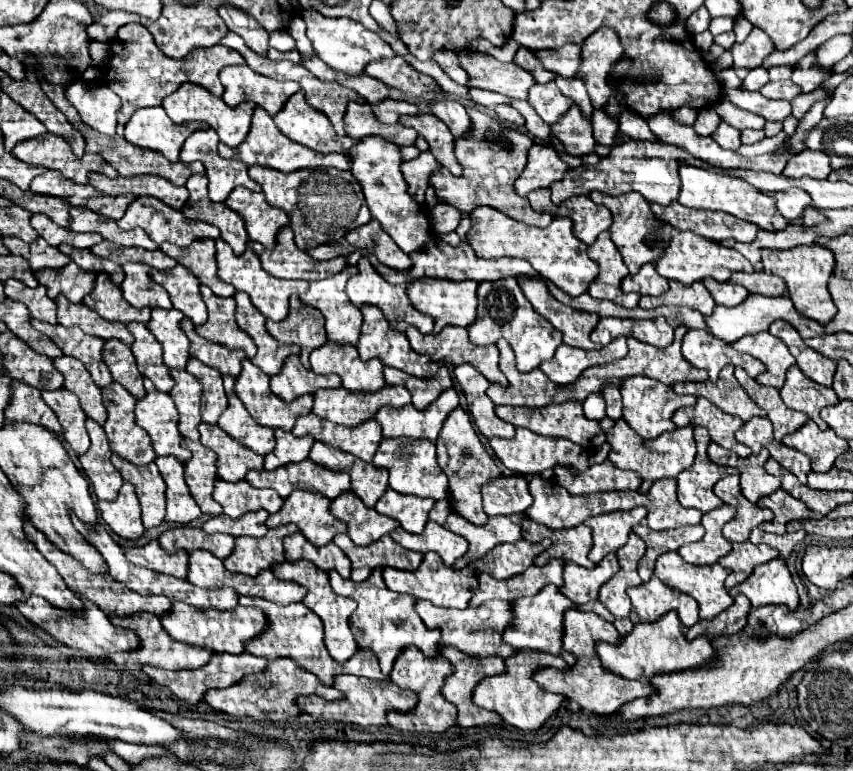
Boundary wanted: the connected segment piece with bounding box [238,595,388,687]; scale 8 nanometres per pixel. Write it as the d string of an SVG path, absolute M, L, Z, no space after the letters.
M240 595L238 597L238 603L240 605L254 605L254 607L260 607L264 613L266 613L266 621L268 621L268 627L262 635L250 639L244 643L244 649L256 657L264 657L264 659L274 659L274 657L292 657L300 667L304 667L306 671L314 673L324 685L332 685L332 679L334 675L340 675L340 673L352 673L352 675L364 675L368 679L376 679L376 681L382 681L382 679L388 679L386 675L380 673L380 667L378 667L378 659L370 653L370 651L356 651L354 659L350 665L340 665L336 663L330 655L328 655L328 649L324 647L324 641L322 641L322 621L316 613L312 613L308 607L304 607L302 603L290 603L290 605L278 605L274 601L268 601L268 599L262 599L262 597L246 597L246 595Z

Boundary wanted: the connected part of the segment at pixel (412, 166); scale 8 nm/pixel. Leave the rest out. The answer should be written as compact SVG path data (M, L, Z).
M422 151L416 159L402 163L402 175L408 183L408 191L418 195L418 201L424 201L424 189L428 187L428 179L434 171L440 171L442 165L434 159L432 151Z

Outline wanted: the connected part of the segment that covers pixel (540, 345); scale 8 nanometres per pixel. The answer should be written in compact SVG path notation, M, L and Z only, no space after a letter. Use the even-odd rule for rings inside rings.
M514 277L494 283L482 283L478 287L478 301L478 319L472 325L468 325L470 341L474 345L492 345L500 337L504 337L516 353L516 363L520 371L528 373L536 369L542 361L550 359L556 347L562 343L562 335L556 335L552 323L534 311Z

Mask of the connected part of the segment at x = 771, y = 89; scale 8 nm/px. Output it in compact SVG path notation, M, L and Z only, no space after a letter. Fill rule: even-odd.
M776 81L776 83L766 83L760 93L768 99L786 99L792 101L796 95L800 95L800 87L796 87L790 81Z

